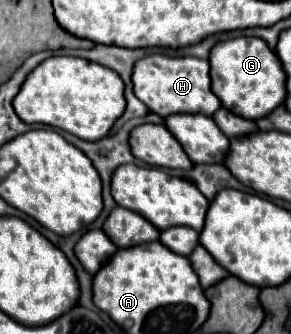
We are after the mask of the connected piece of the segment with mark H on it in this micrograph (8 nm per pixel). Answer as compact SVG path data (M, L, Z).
M147 55L139 59L133 67L133 91L147 105L149 111L159 117L171 113L203 113L213 115L221 101L211 91L209 61L197 57L167 57L167 55Z

